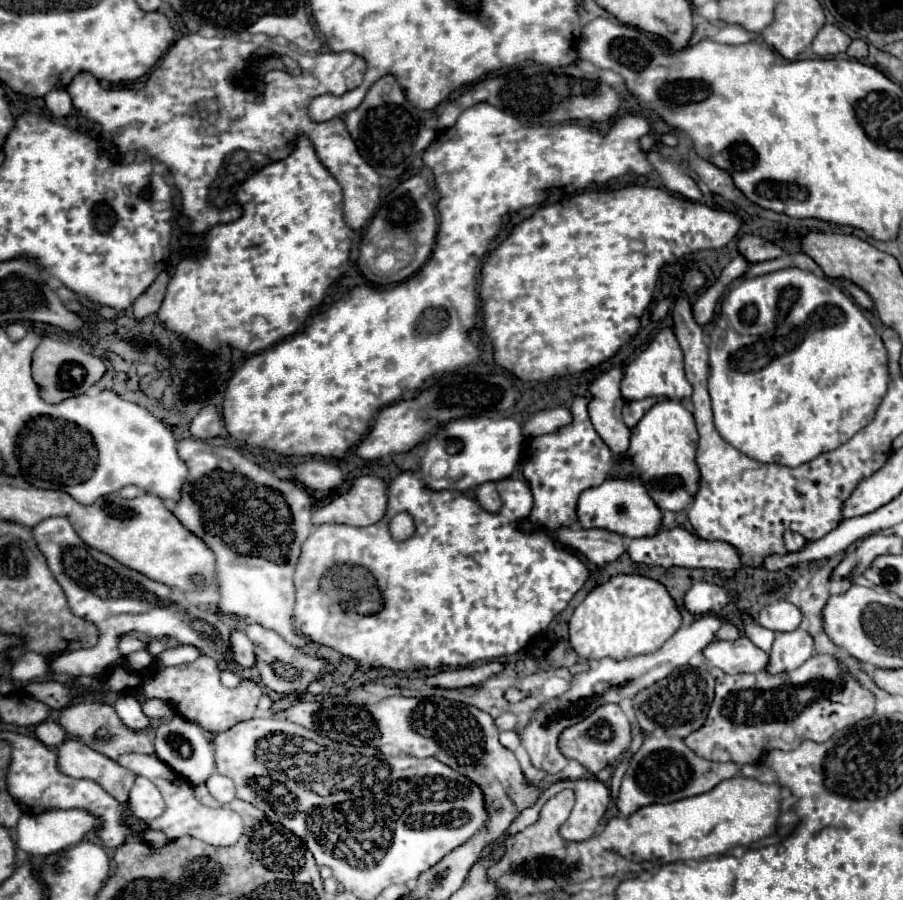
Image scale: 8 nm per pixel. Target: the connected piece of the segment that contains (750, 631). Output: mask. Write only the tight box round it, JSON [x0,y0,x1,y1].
[741,614,773,652]

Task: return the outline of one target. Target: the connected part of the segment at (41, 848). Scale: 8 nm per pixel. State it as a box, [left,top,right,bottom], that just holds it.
[17,810,97,856]

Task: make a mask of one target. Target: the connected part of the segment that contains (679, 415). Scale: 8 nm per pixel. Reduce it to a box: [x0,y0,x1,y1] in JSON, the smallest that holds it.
[611,400,699,512]

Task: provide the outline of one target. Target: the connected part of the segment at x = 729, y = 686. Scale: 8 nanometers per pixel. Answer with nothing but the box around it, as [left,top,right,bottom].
[683,656,875,766]

